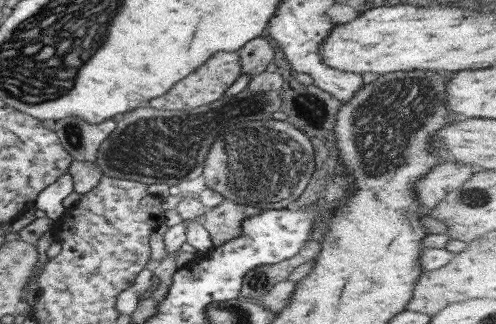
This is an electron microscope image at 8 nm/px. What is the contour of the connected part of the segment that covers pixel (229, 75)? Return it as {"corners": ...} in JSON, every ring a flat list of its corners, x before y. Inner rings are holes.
{"corners":[[221,51,210,57,201,67,181,79,173,89,148,101,147,105,155,110,191,110,209,105,226,95,227,89,242,74,242,65,238,52]]}

